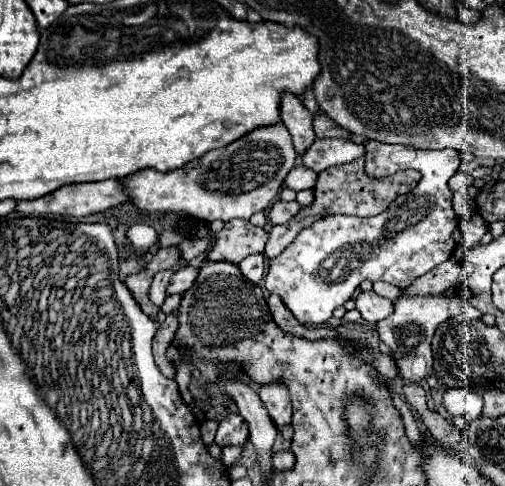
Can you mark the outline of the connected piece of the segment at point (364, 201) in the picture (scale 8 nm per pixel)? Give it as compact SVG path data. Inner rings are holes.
M359 157L357 161L345 163L345 165L337 165L337 167L329 167L325 171L319 173L317 183L313 187L315 193L315 201L313 205L309 205L307 209L301 209L289 223L285 225L277 225L271 227L269 231L269 241L265 245L263 255L267 259L277 257L289 243L295 241L295 237L299 235L301 229L309 227L313 221L325 217L325 215L333 215L333 213L341 213L341 215L357 215L357 217L371 217L371 215L379 215L381 211L385 211L389 207L391 201L395 201L399 195L411 191L417 181L421 179L421 175L417 175L415 171L407 169L401 171L397 175L389 175L389 177L369 177L365 173L365 157Z

